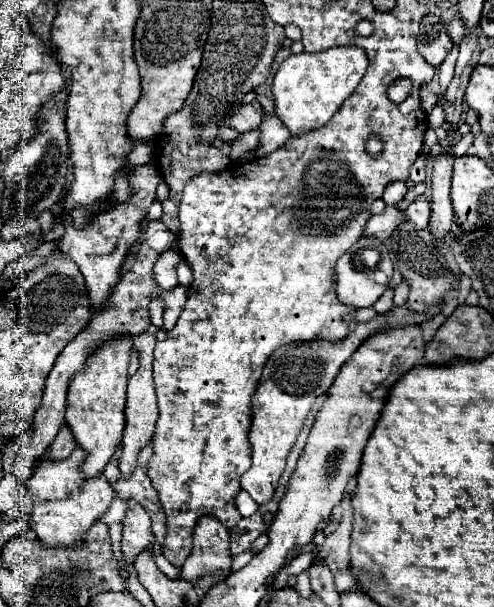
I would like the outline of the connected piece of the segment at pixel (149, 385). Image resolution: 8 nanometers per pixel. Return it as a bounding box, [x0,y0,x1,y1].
[120,324,158,476]

